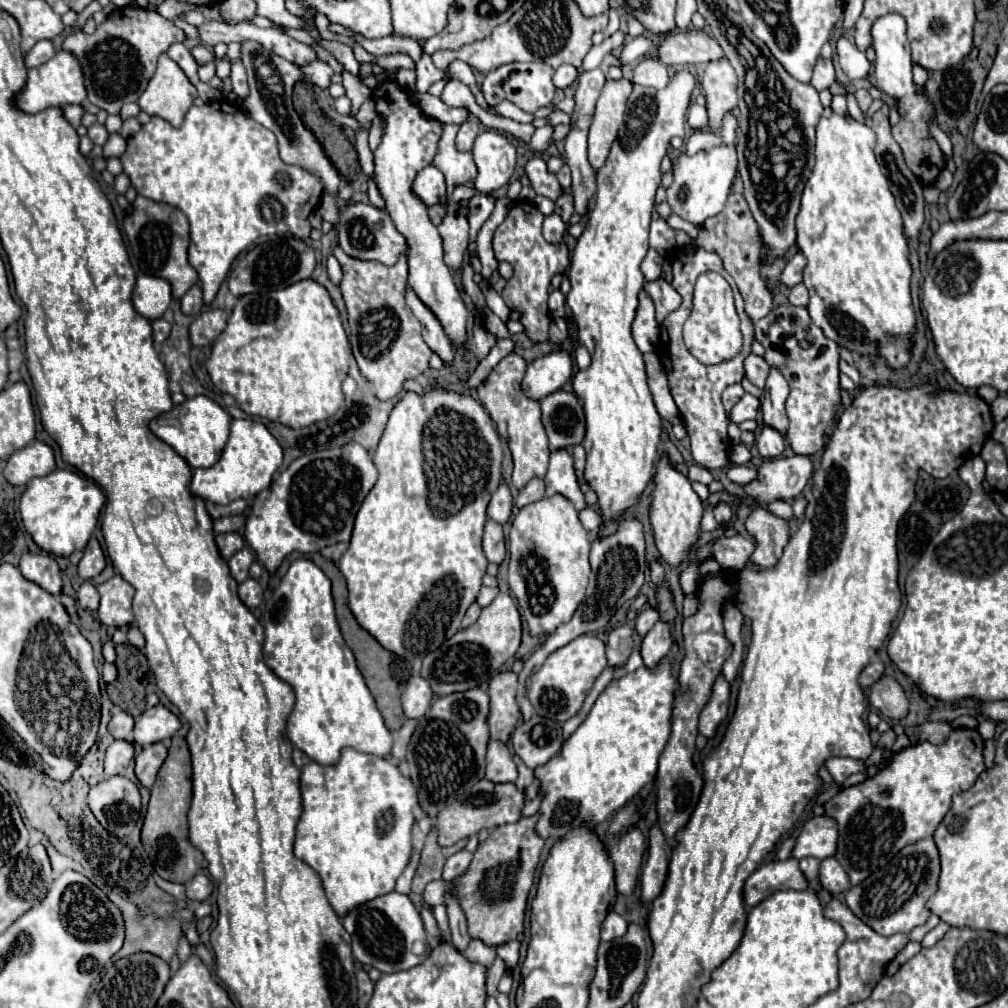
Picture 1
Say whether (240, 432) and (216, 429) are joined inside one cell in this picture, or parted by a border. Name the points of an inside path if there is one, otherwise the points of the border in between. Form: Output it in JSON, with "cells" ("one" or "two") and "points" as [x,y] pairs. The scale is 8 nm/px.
{"cells":"two","points":[[192,470],[208,469],[219,461],[223,454],[223,449],[229,440],[232,420]]}

